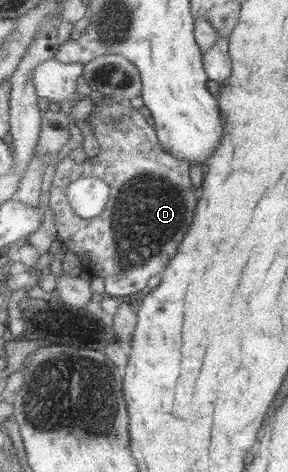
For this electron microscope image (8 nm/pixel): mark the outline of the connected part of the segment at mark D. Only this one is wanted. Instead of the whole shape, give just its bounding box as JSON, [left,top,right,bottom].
[50,97,202,298]

